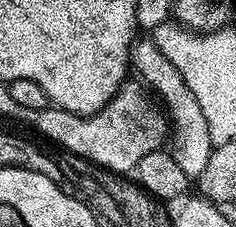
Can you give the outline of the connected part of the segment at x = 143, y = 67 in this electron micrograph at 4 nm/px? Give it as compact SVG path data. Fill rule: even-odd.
M139 37L132 45L130 64L135 73L140 72L143 83L151 87L154 92L156 90L155 95L165 108L169 118L172 157L190 180L199 179L209 162L214 145L210 138L209 123L203 117L202 108L193 91L186 86L185 80L178 70L175 70L174 64L158 50L151 37Z

